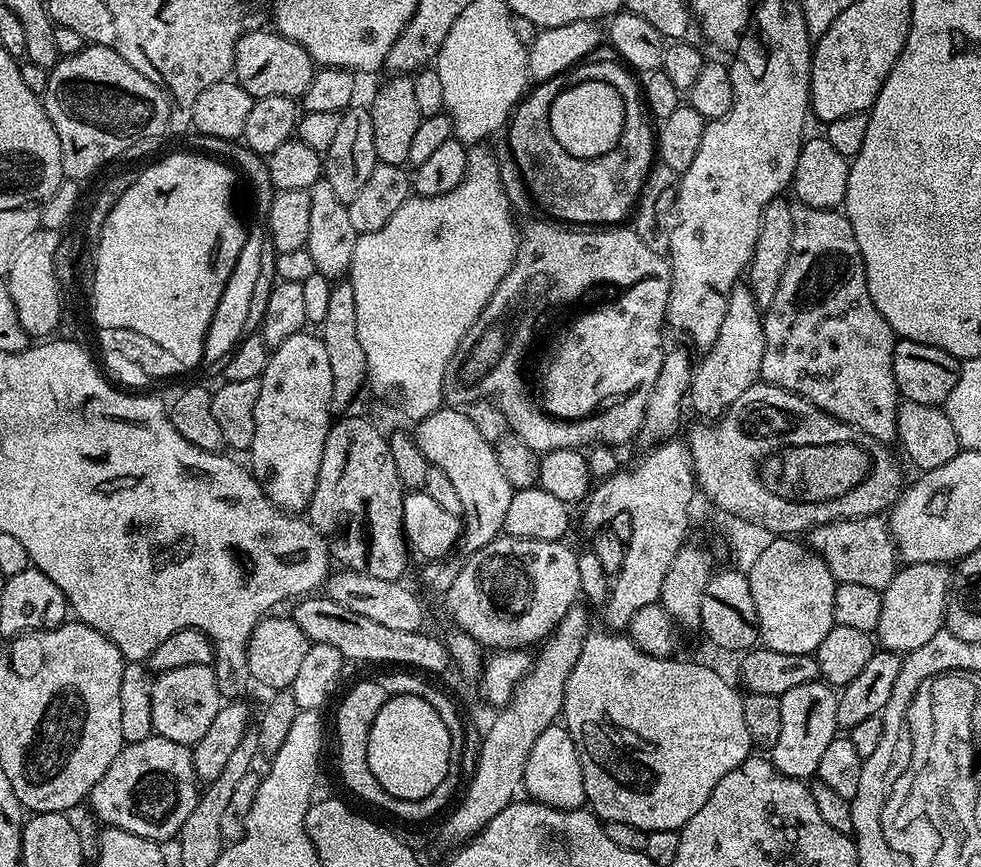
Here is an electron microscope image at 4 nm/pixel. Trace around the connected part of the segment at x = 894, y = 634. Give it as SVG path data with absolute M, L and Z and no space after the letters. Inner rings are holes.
M930 562L904 564L896 571L882 593L882 614L878 617L878 626L874 633L883 651L897 654L913 652L928 639L934 638L934 634L942 631L952 577L948 564Z

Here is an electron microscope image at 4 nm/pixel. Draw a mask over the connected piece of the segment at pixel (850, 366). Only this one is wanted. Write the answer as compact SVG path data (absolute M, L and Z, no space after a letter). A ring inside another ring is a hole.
M793 207L792 221L794 222L794 238L790 246L790 262L786 262L786 270L782 274L782 282L778 282L778 294L774 294L774 302L763 313L764 321L764 353L760 367L760 380L765 384L773 384L787 392L806 398L815 408L821 408L843 424L851 424L861 432L870 434L876 440L892 442L896 440L896 410L902 403L900 392L894 382L894 346L898 339L892 327L882 318L880 311L870 298L870 290L866 282L864 259L858 250L858 242L854 238L854 230L850 226L847 215L843 211L831 208Z

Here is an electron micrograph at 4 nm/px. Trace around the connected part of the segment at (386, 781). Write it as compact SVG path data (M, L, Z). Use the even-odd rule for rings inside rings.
M419 694L389 695L369 732L369 764L382 789L394 798L414 800L433 794L446 778L450 761L450 730Z

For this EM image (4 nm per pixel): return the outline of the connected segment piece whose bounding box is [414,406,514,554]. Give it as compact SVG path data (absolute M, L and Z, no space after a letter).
M441 406L437 412L415 425L414 435L429 465L440 468L454 485L454 491L462 502L462 548L471 554L482 546L493 543L496 535L504 532L506 510L510 506L513 489L506 482L495 447L482 438L467 411L456 406Z

